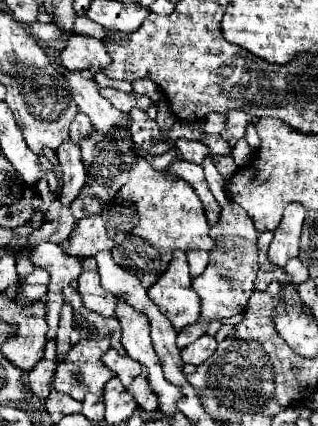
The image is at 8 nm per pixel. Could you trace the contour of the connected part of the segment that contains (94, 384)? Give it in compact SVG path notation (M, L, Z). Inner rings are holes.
M110 338L76 342L66 358L58 364L54 388L72 396L74 400L84 400L88 392L100 396L104 384L114 376L112 370L108 370L108 366L104 366L102 362L104 352L108 350Z

